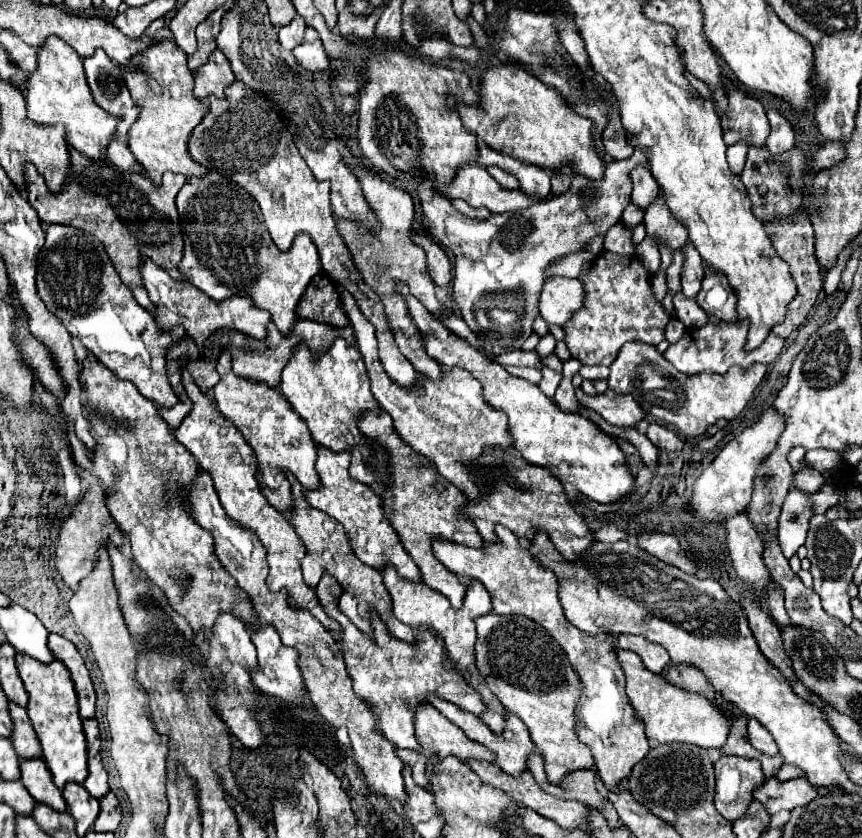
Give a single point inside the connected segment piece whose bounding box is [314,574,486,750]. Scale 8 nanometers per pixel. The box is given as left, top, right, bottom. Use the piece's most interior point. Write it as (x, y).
(394, 675)

